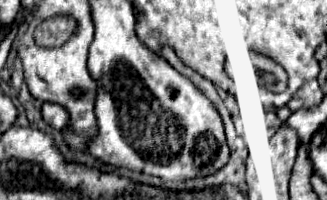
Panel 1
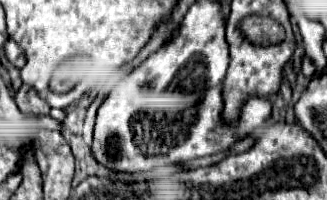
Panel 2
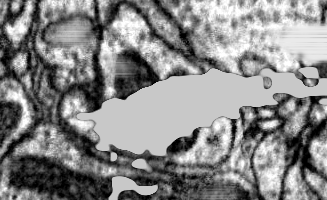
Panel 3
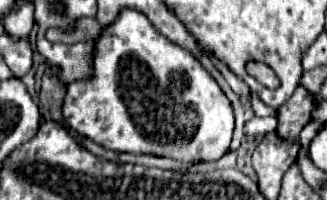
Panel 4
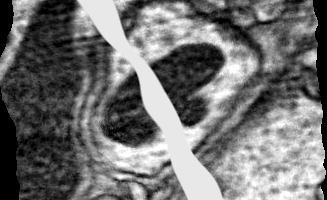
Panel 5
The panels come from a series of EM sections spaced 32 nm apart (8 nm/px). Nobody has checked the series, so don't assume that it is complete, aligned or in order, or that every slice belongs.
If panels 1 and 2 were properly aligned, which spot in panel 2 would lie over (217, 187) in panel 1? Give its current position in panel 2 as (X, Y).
(100, 185)

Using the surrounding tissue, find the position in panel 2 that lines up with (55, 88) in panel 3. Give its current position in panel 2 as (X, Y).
(271, 88)

